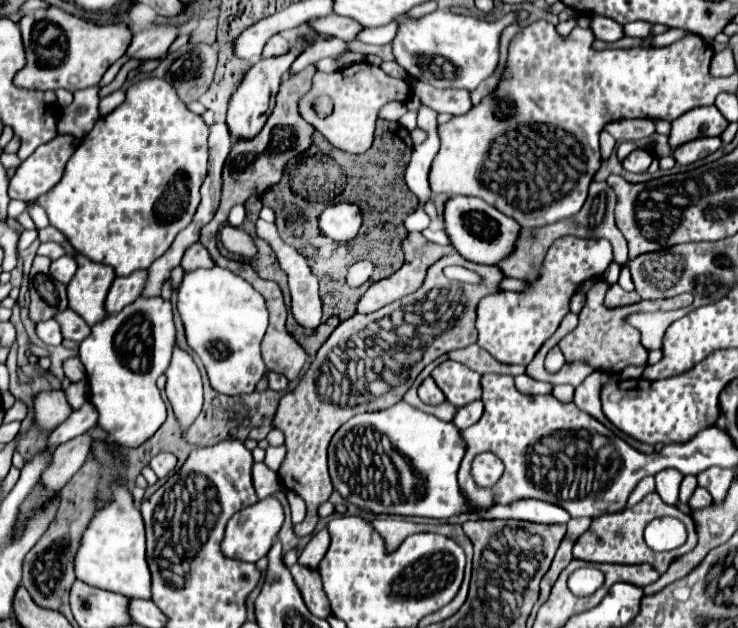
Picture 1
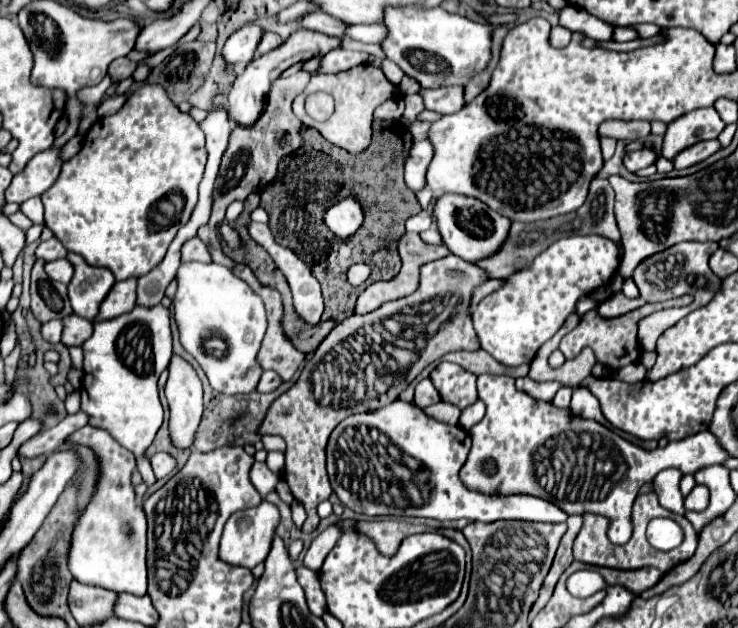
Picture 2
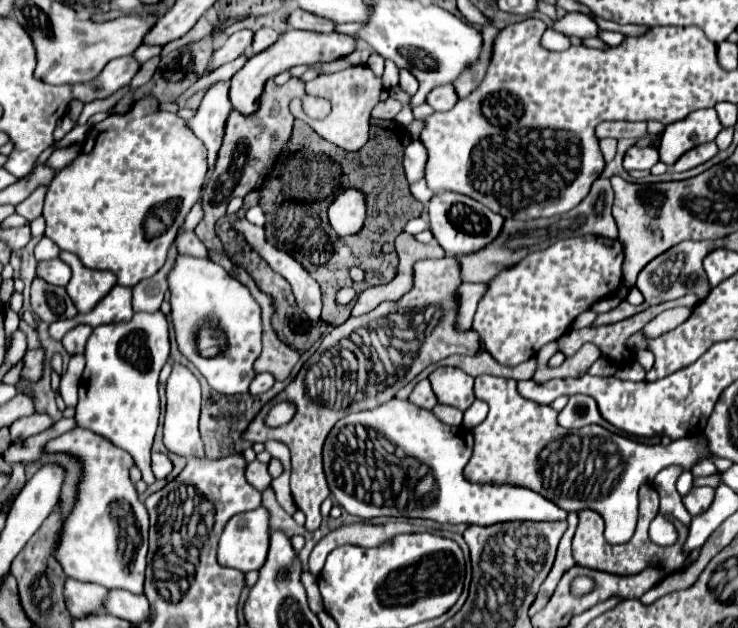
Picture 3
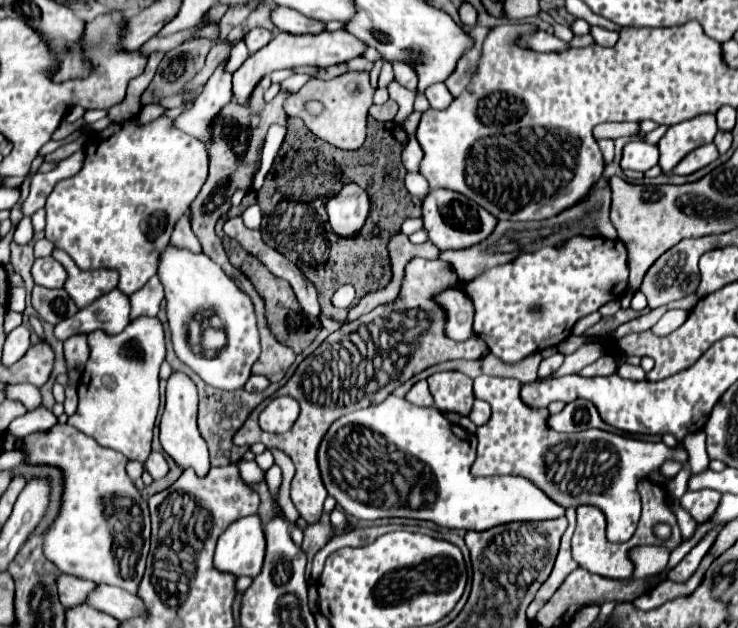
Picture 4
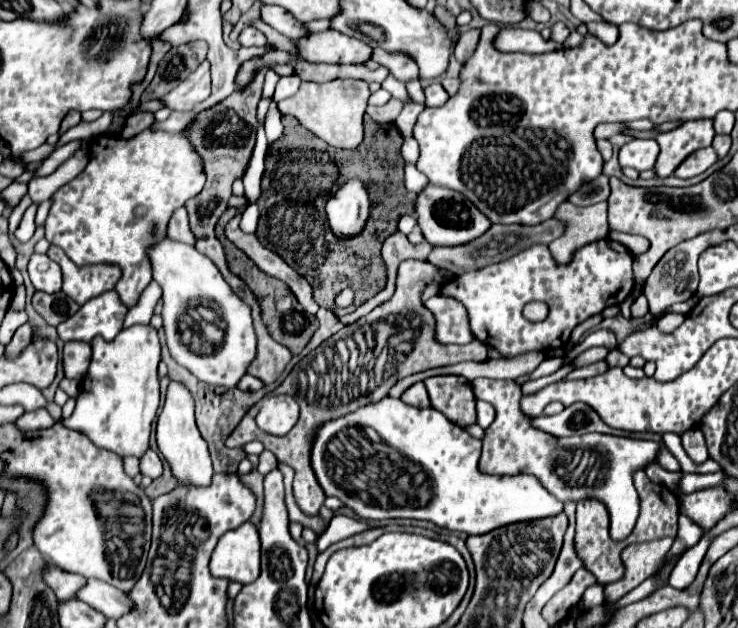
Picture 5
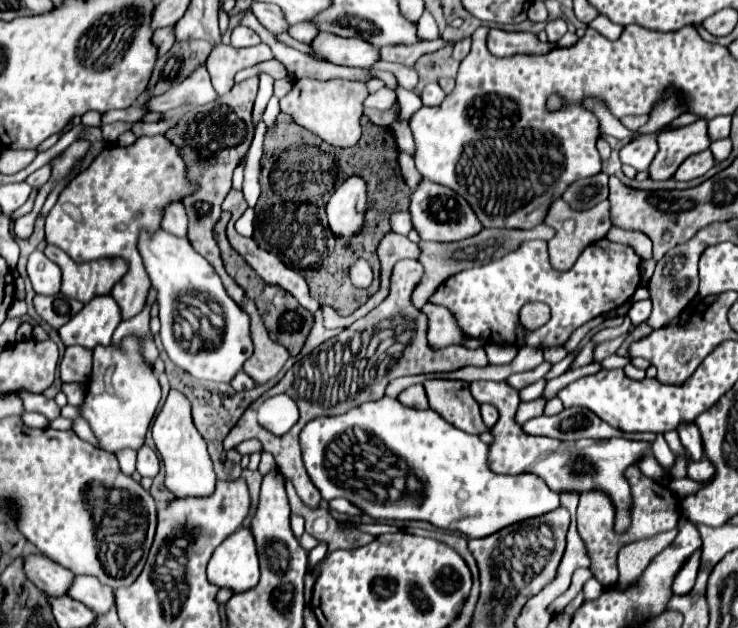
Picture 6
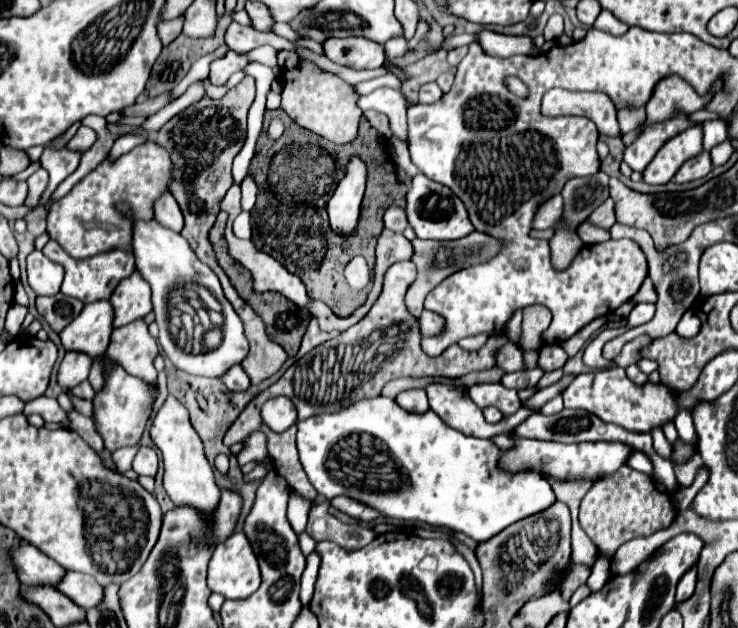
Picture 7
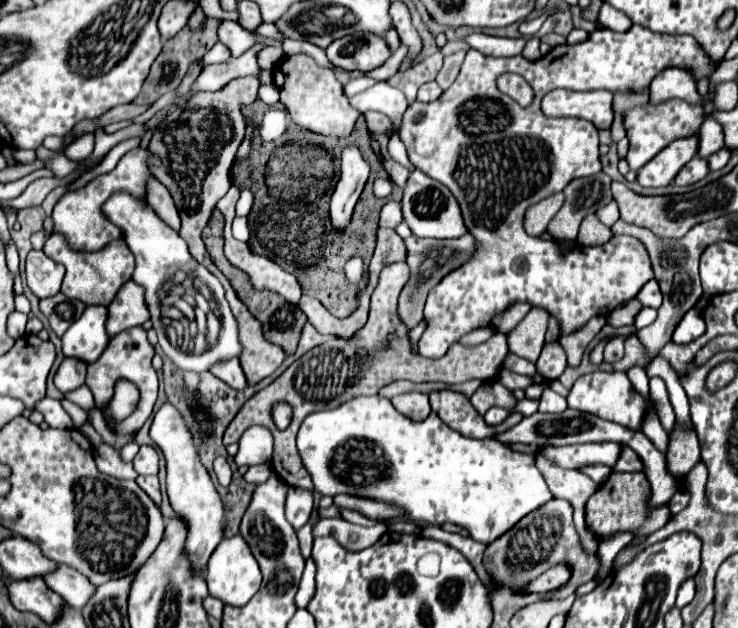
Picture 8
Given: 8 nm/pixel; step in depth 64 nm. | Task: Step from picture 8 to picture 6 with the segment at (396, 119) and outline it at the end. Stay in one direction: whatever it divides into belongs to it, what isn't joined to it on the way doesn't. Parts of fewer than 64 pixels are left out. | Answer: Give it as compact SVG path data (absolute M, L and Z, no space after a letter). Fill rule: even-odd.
M382 88L382 90L374 92L374 94L370 94L370 96L366 98L364 106L378 108L378 110L386 110L386 108L390 108L394 102L396 102L396 94L394 94L392 90L388 90L388 88ZM394 120L394 124L392 124L390 128L394 130L394 136L396 136L396 142L398 142L400 150L406 152L406 154L410 154L410 156L414 156L414 152L416 152L416 144L414 144L414 138L412 138L412 132L410 132L408 124Z

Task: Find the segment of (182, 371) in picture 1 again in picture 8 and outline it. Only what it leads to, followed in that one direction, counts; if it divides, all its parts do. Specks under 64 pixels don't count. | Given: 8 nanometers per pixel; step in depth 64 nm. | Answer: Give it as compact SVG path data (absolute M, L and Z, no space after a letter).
M166 402L152 420L150 426L150 438L154 444L162 450L166 458L166 490L170 504L176 512L176 516L184 518L188 524L188 538L186 538L186 554L192 560L194 568L202 568L208 564L210 554L220 544L224 534L224 504L220 500L220 494L206 472L206 468L200 464L198 452L194 448L192 432L188 432L188 426L184 424L184 416L176 412L176 408Z

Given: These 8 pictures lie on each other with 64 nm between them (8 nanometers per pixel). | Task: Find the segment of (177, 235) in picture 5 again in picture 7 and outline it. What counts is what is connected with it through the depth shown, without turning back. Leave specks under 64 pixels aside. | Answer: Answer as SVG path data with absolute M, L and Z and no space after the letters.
M164 194L162 198L156 200L156 208L154 208L154 214L156 214L156 220L174 230L174 232L182 232L184 228L184 216L180 212L180 206L176 204L174 196L172 194Z

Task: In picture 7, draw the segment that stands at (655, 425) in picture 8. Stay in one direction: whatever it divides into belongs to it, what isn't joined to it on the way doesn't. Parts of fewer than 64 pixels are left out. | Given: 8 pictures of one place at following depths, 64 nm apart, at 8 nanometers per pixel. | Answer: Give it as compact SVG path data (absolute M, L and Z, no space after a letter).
M656 428L656 430L652 430L650 432L652 434L652 438L654 438L654 448L656 448L656 454L658 456L664 456L664 458L672 458L672 444L664 438L664 432L660 430L660 428Z

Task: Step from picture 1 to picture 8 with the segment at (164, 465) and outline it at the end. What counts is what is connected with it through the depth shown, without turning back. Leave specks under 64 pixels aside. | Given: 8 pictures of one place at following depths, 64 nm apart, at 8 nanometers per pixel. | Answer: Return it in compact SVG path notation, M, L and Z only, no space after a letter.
M140 446L132 464L138 474L158 474L158 454L152 446Z

